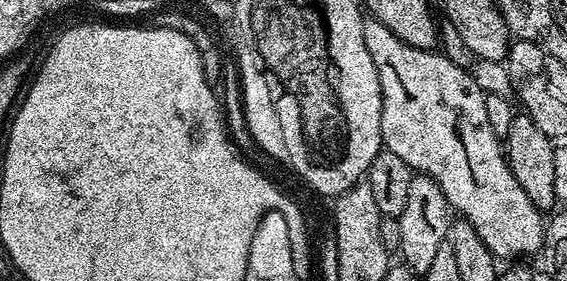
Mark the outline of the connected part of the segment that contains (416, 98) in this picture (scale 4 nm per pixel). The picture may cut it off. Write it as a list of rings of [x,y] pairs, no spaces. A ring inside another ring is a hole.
[[[372,19],[363,20],[363,43],[367,47],[367,51],[371,51],[371,63],[375,63],[375,71],[379,71],[382,146],[391,151],[395,151],[395,155],[399,155],[399,159],[403,159],[403,163],[407,163],[412,167],[414,174],[426,173],[443,191],[450,210],[452,210],[454,214],[460,215],[467,223],[471,223],[471,227],[475,227],[479,239],[483,239],[483,243],[487,243],[487,247],[493,252],[494,257],[498,259],[504,259],[504,257],[513,257],[509,259],[525,259],[528,253],[533,253],[533,255],[540,254],[541,244],[545,238],[546,218],[543,216],[542,210],[533,206],[533,201],[527,195],[527,191],[523,191],[523,187],[519,187],[519,182],[515,180],[515,175],[511,171],[509,161],[505,157],[502,142],[496,133],[492,131],[491,125],[488,123],[486,104],[484,102],[486,93],[476,86],[472,72],[463,67],[456,66],[455,63],[445,57],[445,54],[441,51],[411,47],[403,39],[391,35],[391,31],[387,31],[387,27],[383,27],[383,23]]]

